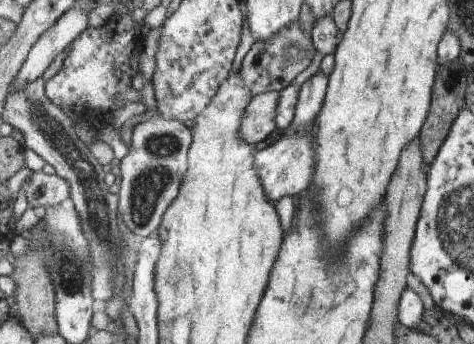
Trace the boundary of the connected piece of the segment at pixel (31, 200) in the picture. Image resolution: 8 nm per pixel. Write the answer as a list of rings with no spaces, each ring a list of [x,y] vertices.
[[[34,171],[23,183],[23,190],[29,206],[37,209],[60,204],[72,198],[71,184],[56,174]]]

